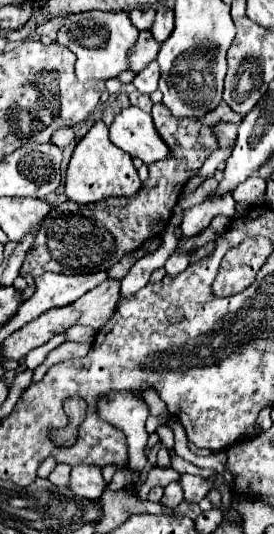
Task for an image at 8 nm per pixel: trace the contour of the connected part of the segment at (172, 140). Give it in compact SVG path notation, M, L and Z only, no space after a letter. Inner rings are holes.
M164 103L154 105L152 119L156 131L172 151L170 159L150 165L150 177L146 183L142 183L142 189L134 199L106 199L90 205L66 201L54 207L54 211L38 229L34 245L26 253L26 259L20 267L22 277L30 275L36 281L38 275L48 271L62 275L88 275L94 271L104 271L118 263L126 253L142 247L144 241L164 233L178 195L182 193L188 179L192 179L202 167L206 157L218 149L218 143L212 127L206 127L196 119L178 119L170 115ZM48 233L52 233L54 239L48 239Z

